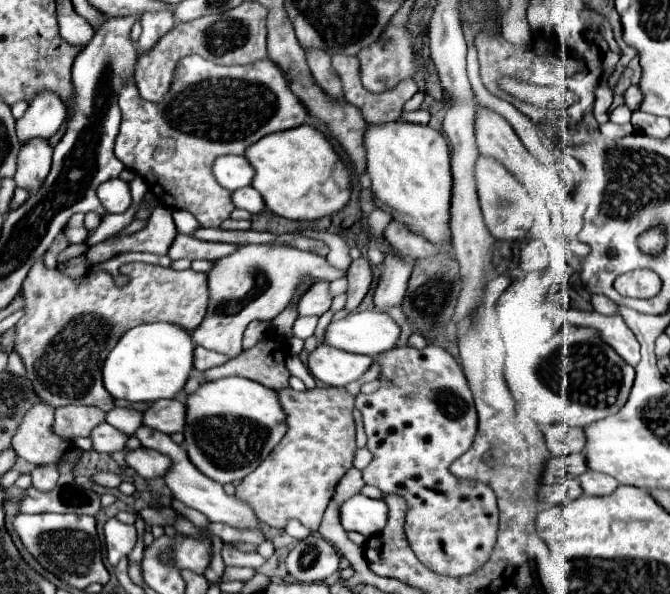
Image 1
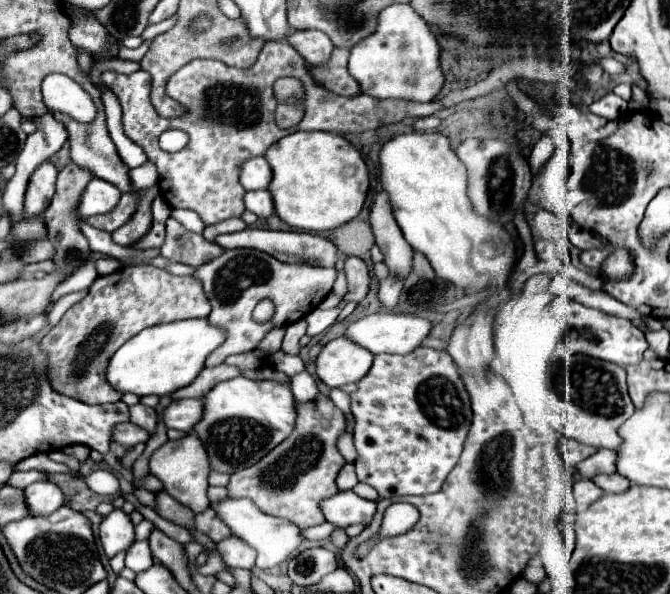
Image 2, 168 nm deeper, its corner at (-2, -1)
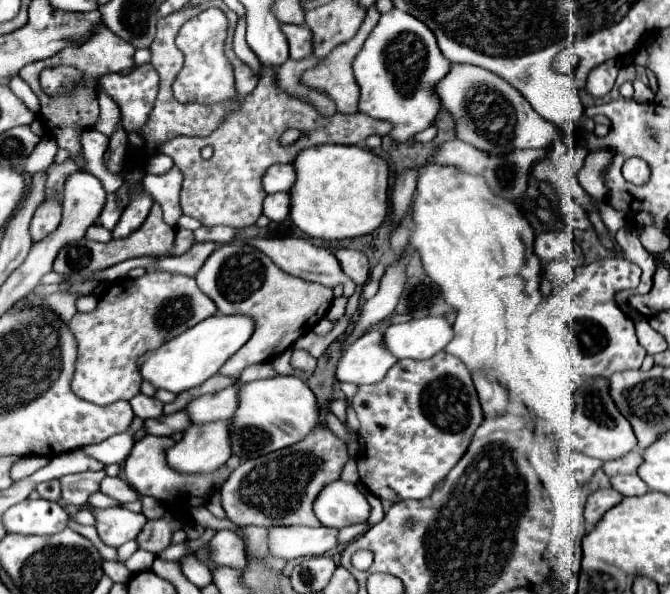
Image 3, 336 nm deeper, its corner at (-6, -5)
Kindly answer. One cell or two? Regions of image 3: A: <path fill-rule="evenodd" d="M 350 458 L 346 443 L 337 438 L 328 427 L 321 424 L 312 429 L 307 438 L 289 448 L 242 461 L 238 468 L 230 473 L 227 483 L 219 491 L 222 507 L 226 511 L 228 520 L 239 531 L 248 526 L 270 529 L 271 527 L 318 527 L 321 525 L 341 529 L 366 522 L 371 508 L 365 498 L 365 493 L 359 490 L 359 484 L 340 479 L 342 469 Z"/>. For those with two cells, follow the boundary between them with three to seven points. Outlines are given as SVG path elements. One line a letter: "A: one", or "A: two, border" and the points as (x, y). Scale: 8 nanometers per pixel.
A: two, border (339, 479), (337, 478), (327, 483), (312, 502), (312, 511), (321, 524)

